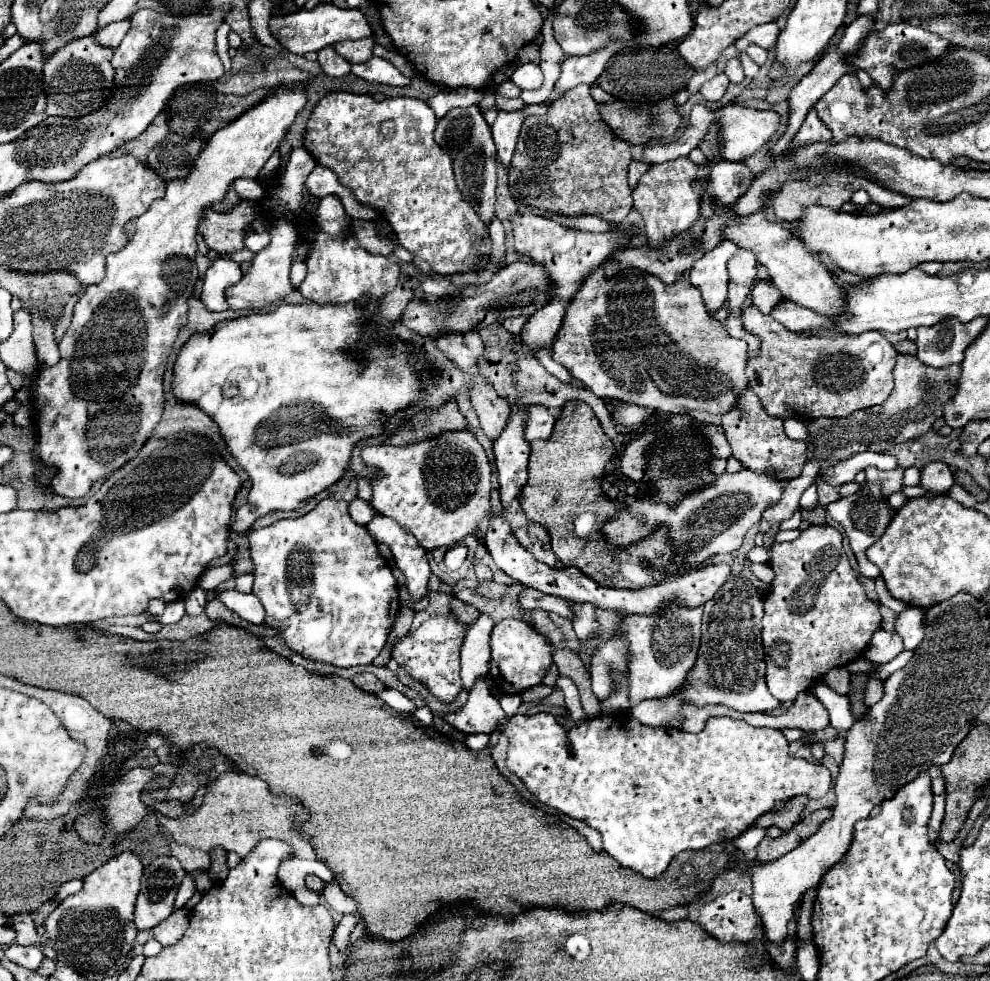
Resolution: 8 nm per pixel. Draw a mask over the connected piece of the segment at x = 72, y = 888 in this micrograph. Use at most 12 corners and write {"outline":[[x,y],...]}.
{"outline":[[82,879],[66,881],[56,891],[56,901],[64,901],[82,889]]}

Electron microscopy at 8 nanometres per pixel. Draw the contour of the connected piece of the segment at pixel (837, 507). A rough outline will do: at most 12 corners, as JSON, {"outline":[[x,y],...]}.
{"outline":[[878,485],[830,503],[860,575],[876,579],[866,551],[892,519]]}

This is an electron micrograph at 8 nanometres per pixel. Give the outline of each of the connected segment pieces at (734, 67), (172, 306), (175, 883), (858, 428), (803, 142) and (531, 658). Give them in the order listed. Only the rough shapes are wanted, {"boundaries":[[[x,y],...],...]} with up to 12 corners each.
{"boundaries":[[[738,57],[726,63],[726,75],[732,83],[744,79]],[[282,85],[132,217],[36,377],[52,489],[84,497],[162,417],[196,229],[306,105]],[[156,857],[142,875],[134,923],[152,929],[172,913],[184,877],[176,857]],[[898,353],[882,405],[810,419],[826,463],[922,437],[954,397],[962,365]],[[814,109],[808,111],[792,143],[780,153],[790,159],[800,147],[830,141]],[[516,619],[492,629],[494,687],[522,693],[552,663],[550,639]]]}

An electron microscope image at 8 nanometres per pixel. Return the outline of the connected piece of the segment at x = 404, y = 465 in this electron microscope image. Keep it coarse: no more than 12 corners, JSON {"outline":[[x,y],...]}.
{"outline":[[470,429],[360,459],[378,515],[426,551],[490,515],[492,467]]}

